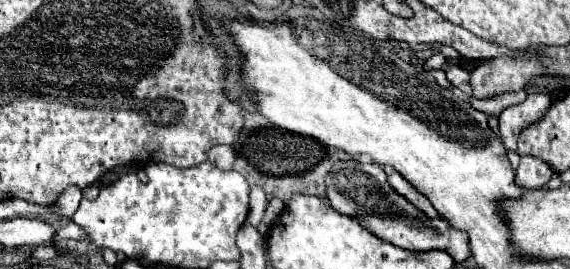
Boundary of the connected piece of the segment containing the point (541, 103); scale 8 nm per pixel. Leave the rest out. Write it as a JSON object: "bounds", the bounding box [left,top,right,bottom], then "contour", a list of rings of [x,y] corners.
{"bounds":[499,93,551,151],"contour":[[[545,93],[529,95],[523,103],[507,107],[499,115],[499,137],[505,143],[507,151],[517,151],[517,137],[521,129],[539,121],[551,105],[551,97]]]}

